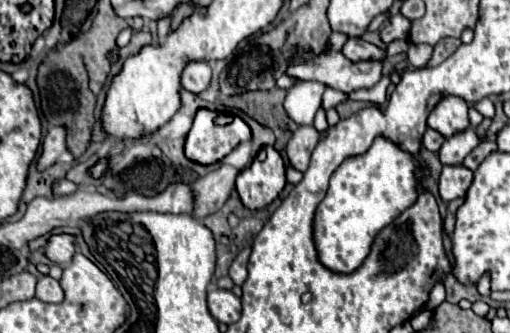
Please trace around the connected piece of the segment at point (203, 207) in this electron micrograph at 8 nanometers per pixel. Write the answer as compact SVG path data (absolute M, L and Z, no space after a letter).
M220 165L216 171L198 179L192 185L192 193L194 193L192 217L204 219L204 217L220 211L230 195L230 189L234 187L236 175L238 175L238 169L234 169L230 165Z

